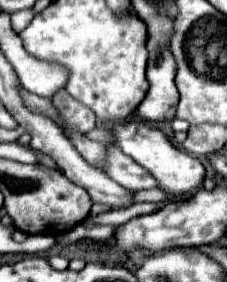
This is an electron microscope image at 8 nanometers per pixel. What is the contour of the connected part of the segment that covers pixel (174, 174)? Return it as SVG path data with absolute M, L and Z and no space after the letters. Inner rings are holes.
M129 121L129 123L115 125L113 133L117 137L113 141L113 145L117 145L125 155L133 157L133 161L137 161L143 169L147 169L159 183L159 189L163 189L165 193L169 193L173 197L181 197L181 195L197 193L201 189L201 183L205 179L205 167L201 165L201 161L197 157L173 147L171 141L159 129L149 127L143 121Z

